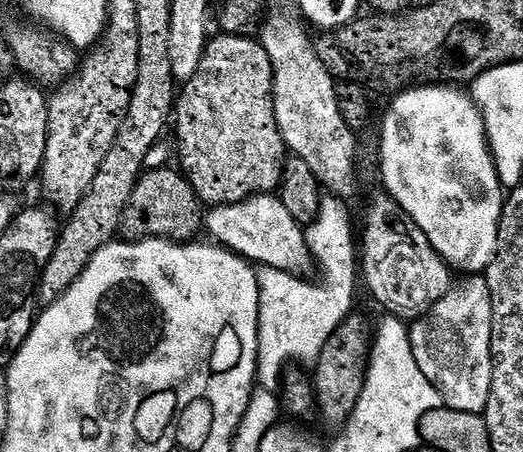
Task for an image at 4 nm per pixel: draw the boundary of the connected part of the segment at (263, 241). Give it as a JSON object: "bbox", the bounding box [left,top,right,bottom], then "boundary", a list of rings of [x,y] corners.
{"bbox":[205,194,312,273],"boundary":[[[274,194],[252,195],[244,199],[242,203],[228,203],[225,207],[212,206],[205,219],[205,231],[212,235],[214,242],[220,247],[225,247],[235,254],[243,256],[244,259],[259,267],[272,267],[278,271],[289,271],[301,273],[307,266],[312,266],[310,251],[307,248],[307,237],[304,228],[296,219],[289,217],[285,205]]]}

